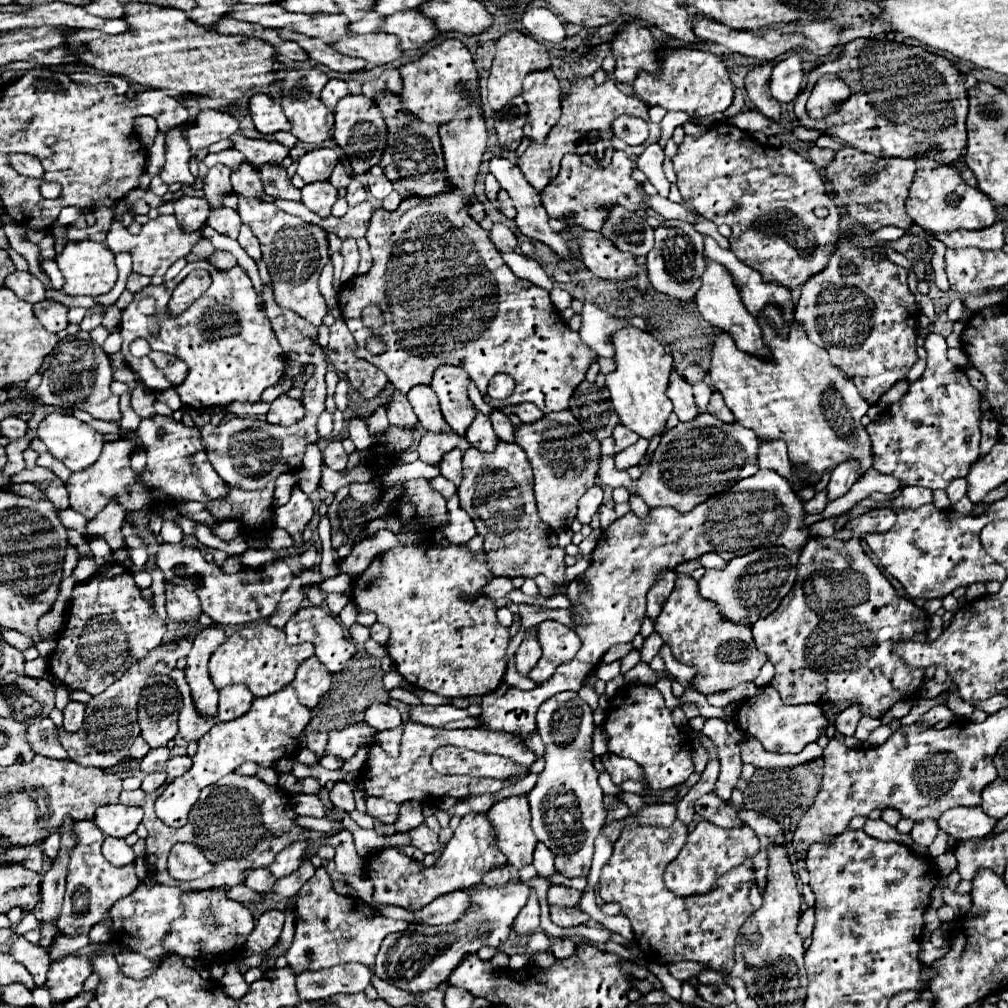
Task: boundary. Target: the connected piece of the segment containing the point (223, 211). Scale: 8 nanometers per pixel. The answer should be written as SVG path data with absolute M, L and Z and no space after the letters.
M223 206L223 208L211 210L207 224L213 230L217 230L219 234L225 234L225 236L237 240L241 228L241 218L239 218L239 214L235 210Z

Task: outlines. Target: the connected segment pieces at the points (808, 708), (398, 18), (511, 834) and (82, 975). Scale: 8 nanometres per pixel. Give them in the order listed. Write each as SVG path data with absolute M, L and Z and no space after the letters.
M761 686L757 688L757 694L753 698L741 704L737 712L737 726L747 736L757 738L767 752L799 754L807 744L819 740L819 736L827 730L829 722L817 704L791 706L781 700L779 692L773 686Z
M421 10L397 12L395 16L387 16L383 32L399 36L403 50L417 50L439 34L435 22L429 16L423 16Z
M525 796L495 802L489 810L489 820L493 822L499 840L497 844L507 856L507 862L517 870L533 862L537 838L533 836L529 816L529 802Z
M69 956L55 960L49 966L47 988L51 990L53 1006L63 1006L67 1000L83 994L85 980L93 974L93 966L87 956Z

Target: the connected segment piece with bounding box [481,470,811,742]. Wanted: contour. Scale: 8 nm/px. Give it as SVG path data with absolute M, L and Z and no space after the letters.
M759 470L737 482L731 492L713 496L685 514L663 506L653 508L649 516L641 520L633 512L627 512L601 532L589 568L577 576L577 582L583 584L579 590L579 604L571 604L575 632L581 638L581 650L577 656L569 660L569 664L561 664L555 676L545 680L545 684L537 684L537 688L529 692L507 690L503 696L485 696L481 702L481 726L513 732L525 742L527 736L535 732L537 708L547 698L563 690L579 692L585 678L595 672L603 654L613 644L633 642L645 618L647 592L659 574L667 570L675 572L679 564L695 560L707 552L717 552L729 562L735 556L767 546L801 550L809 540L811 532L805 524L803 502L797 498L791 484L773 470Z

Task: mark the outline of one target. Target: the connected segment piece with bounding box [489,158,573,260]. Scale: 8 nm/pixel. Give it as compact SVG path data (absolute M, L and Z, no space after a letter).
M491 158L491 160L489 160L489 172L499 180L501 188L505 188L505 190L509 192L509 196L511 196L515 208L517 208L515 224L517 224L519 232L525 234L527 238L533 238L533 240L539 240L539 242L547 244L561 260L573 260L573 252L571 252L567 240L565 240L559 232L551 230L551 226L549 226L549 216L547 216L547 212L545 212L545 208L543 208L543 204L541 204L539 192L525 180L525 176L519 172L519 168L517 168L513 162L509 162L507 158Z

